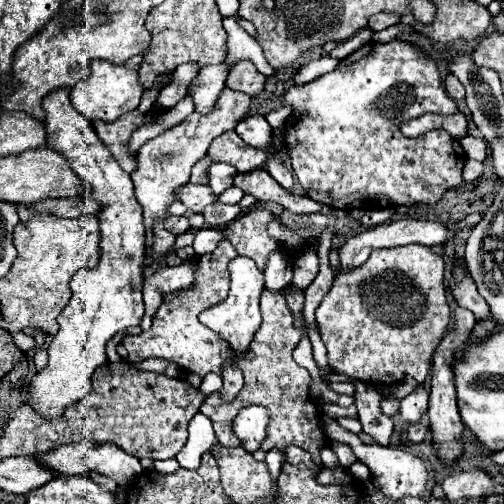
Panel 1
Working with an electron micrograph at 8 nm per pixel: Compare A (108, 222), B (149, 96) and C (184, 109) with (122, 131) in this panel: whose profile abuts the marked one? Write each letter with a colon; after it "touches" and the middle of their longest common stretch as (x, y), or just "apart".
A: touches (108, 150)
B: touches (144, 113)
C: touches (137, 128)

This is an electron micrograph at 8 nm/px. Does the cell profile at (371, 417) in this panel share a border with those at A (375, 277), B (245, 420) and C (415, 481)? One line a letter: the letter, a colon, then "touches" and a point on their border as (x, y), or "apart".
A: touches (366, 383)
B: apart
C: touches (382, 444)

